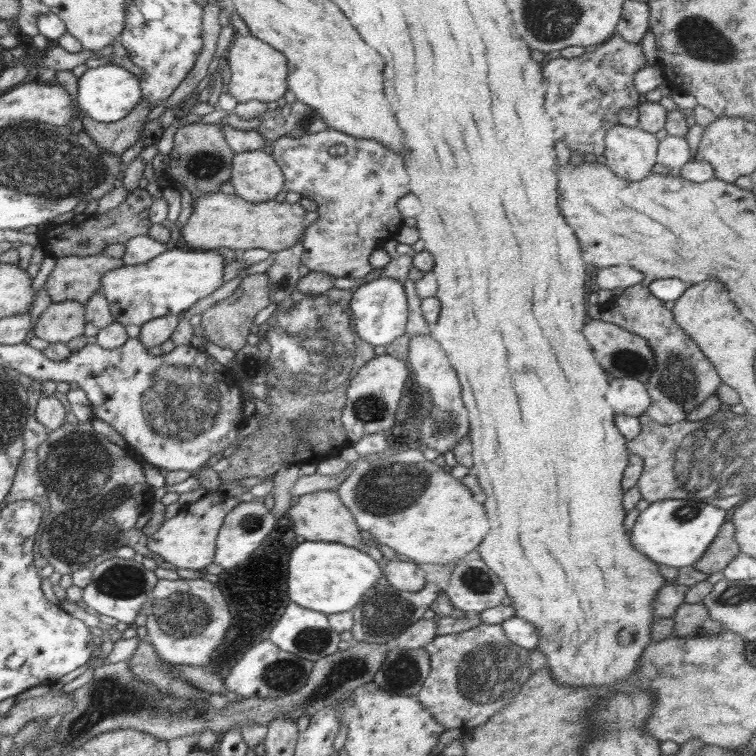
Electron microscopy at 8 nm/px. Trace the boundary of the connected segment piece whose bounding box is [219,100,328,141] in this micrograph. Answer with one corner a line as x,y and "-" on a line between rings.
296,100
276,110
252,119
240,118
236,113
228,113
219,125
232,126
241,131
256,131
264,138
275,141
280,137
299,137
306,133
328,129
328,124
310,106

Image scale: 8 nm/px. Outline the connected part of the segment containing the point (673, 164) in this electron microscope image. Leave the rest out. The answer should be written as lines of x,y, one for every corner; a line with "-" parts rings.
665,136
657,146
657,163
669,169
670,173
677,173
689,161
694,160
688,145
687,138

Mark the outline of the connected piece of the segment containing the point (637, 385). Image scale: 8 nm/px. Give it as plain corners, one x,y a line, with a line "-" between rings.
628,377
611,378
605,399
616,413
635,417
643,414
652,402
646,384

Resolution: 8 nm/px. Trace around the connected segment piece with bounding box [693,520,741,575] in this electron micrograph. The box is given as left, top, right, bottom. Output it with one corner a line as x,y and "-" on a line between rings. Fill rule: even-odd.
728,520
720,528
710,547
700,556
699,562
695,563
693,567
699,572
712,575
724,571
724,568
734,560
734,556
740,553
739,545
735,540
734,523

